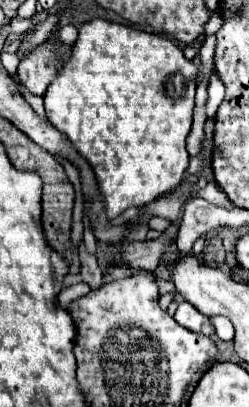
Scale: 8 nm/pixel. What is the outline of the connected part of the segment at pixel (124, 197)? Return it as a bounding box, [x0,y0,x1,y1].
[44,18,198,220]

